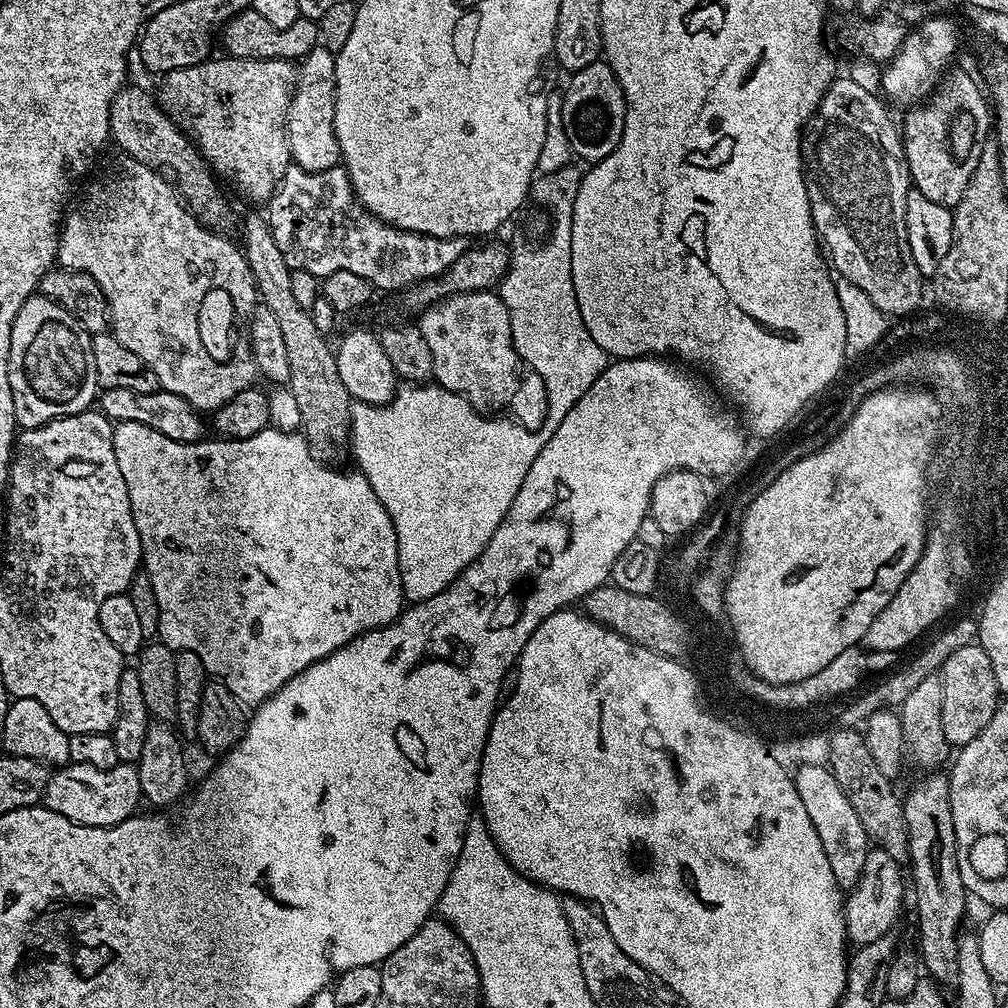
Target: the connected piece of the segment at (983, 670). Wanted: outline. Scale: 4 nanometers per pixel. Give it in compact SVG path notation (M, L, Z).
M973 642L955 649L946 658L942 667L942 734L944 744L948 746L963 746L968 744L994 718L998 705L1002 700L1002 693L995 681L990 657L980 643Z

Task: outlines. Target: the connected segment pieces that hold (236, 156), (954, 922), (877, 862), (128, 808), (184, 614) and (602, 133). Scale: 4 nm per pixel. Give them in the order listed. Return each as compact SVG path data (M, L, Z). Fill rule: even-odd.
M209 58L203 64L167 73L163 77L163 103L169 109L188 112L192 119L194 143L217 177L225 176L246 199L267 202L292 159L286 138L286 114L292 101L292 91L296 89L297 65L291 60L216 59Z
M929 771L927 774L921 775L921 780L909 790L908 796L903 797L904 821L906 822L906 830L908 831L908 859L910 861L910 869L912 868L912 876L910 872L910 884L916 887L916 924L920 927L920 950L918 956L925 970L925 973L936 981L939 985L954 986L958 978L958 942L962 931L960 923L964 920L964 896L966 897L966 889L962 882L962 874L958 870L958 850L956 849L956 835L954 834L954 814L950 810L950 786L948 785L948 776L943 771Z
M873 847L869 851L866 858L866 866L862 866L862 878L858 878L858 882L847 893L844 901L844 925L848 931L849 941L853 945L861 946L874 942L883 936L889 935L893 931L891 929L896 924L896 919L900 916L900 907L904 904L904 884L906 888L906 876L902 873L901 865L896 863L894 858L890 858L890 854L886 854L886 850Z
M130 762L116 764L110 770L100 770L86 763L68 763L53 771L44 791L43 805L62 814L78 825L93 825L95 828L111 828L126 821L139 809L141 784L137 767Z
M122 422L113 427L112 441L114 458L118 458L118 470L122 470L122 478L126 478L130 506L138 526L142 568L154 586L154 598L158 598L159 639L173 650L198 654L205 673L218 678L219 683L224 684L241 704L261 704L283 684L290 682L290 678L306 670L306 666L334 654L334 650L346 646L364 632L391 624L404 611L406 601L400 577L398 542L394 522L386 506L382 506L378 494L374 494L374 486L370 486L363 472L335 472L335 467L321 464L311 456L308 442L299 431L280 432L269 426L245 440L205 438L195 444L187 444L174 442L166 438L166 434L158 434L158 430L142 426L142 422Z
M597 62L571 73L569 80L572 81L562 92L560 102L562 126L566 126L566 138L570 138L573 157L581 156L589 165L594 165L614 154L618 142L622 142L628 104L614 70L606 62Z

